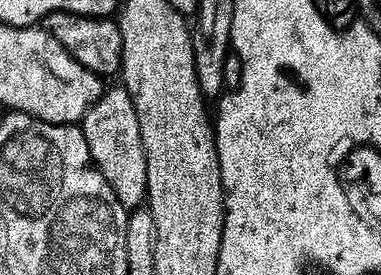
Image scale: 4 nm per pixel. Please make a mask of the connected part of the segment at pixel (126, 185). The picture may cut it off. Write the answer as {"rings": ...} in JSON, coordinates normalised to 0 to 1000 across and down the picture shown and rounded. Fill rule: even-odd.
{"rings":[[[323,313],[286,316],[231,393],[215,440],[226,531],[241,564],[241,589],[278,647],[299,720],[320,749],[354,764],[381,738],[388,709],[383,676],[383,560],[373,545],[373,487],[362,473],[362,415],[352,415],[352,371]]]}

